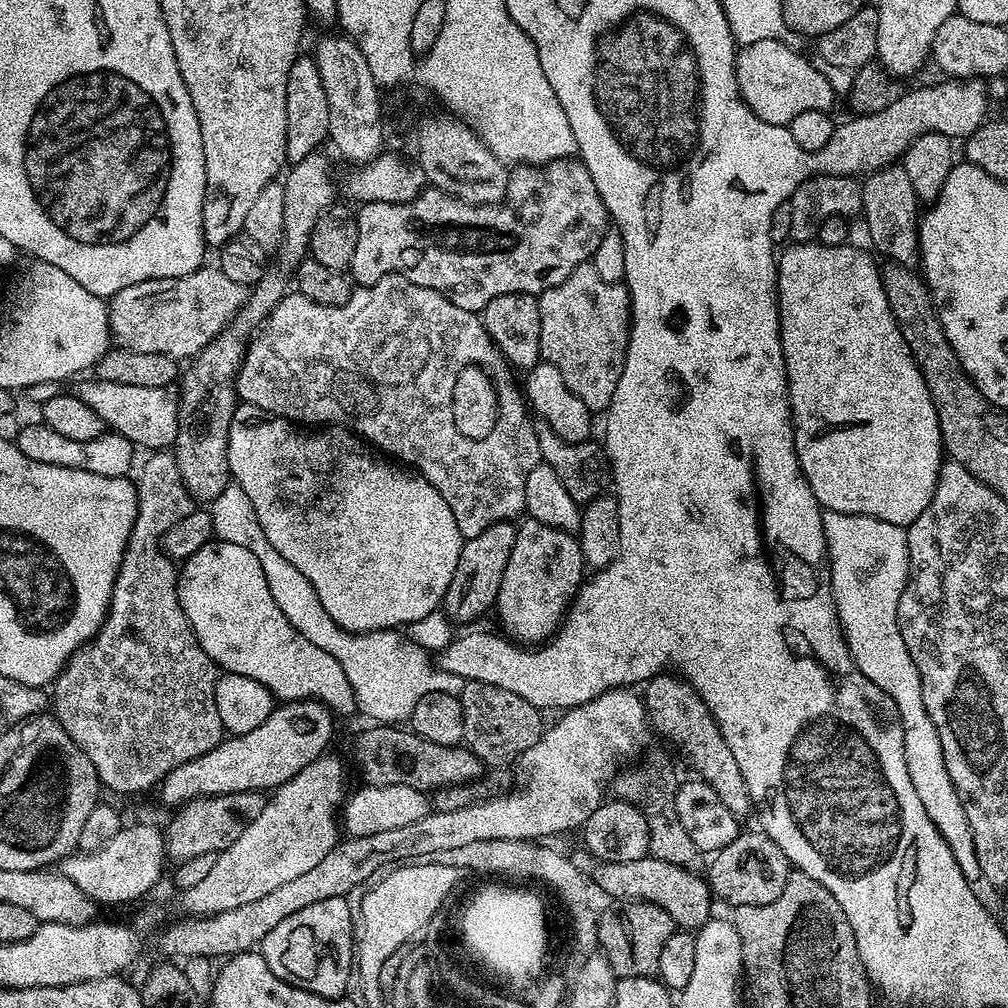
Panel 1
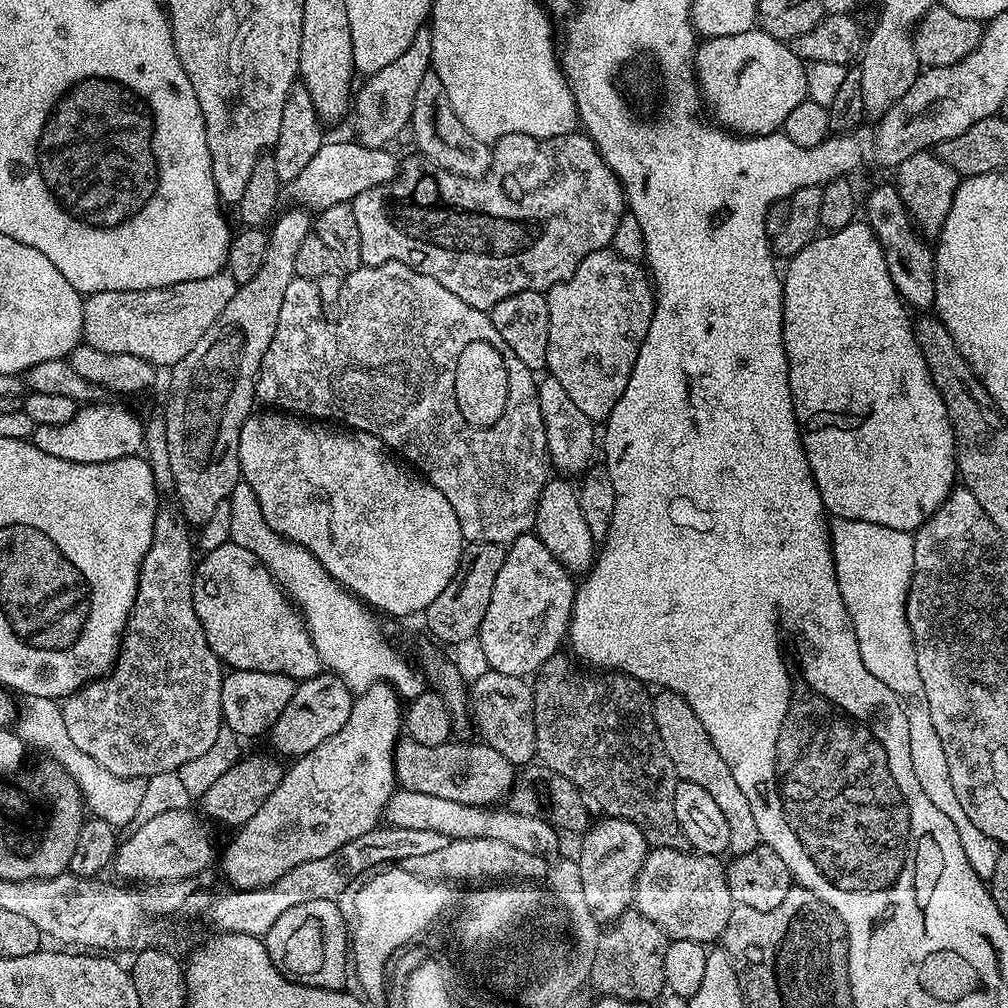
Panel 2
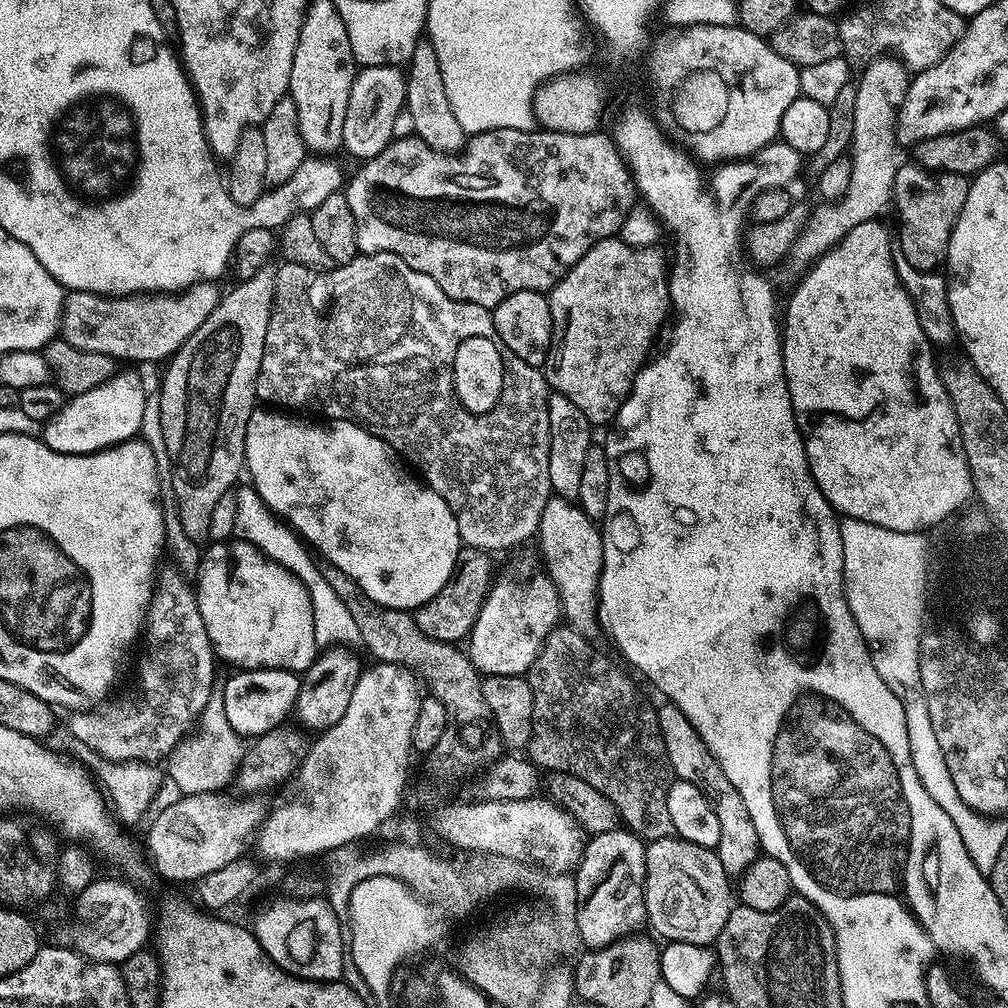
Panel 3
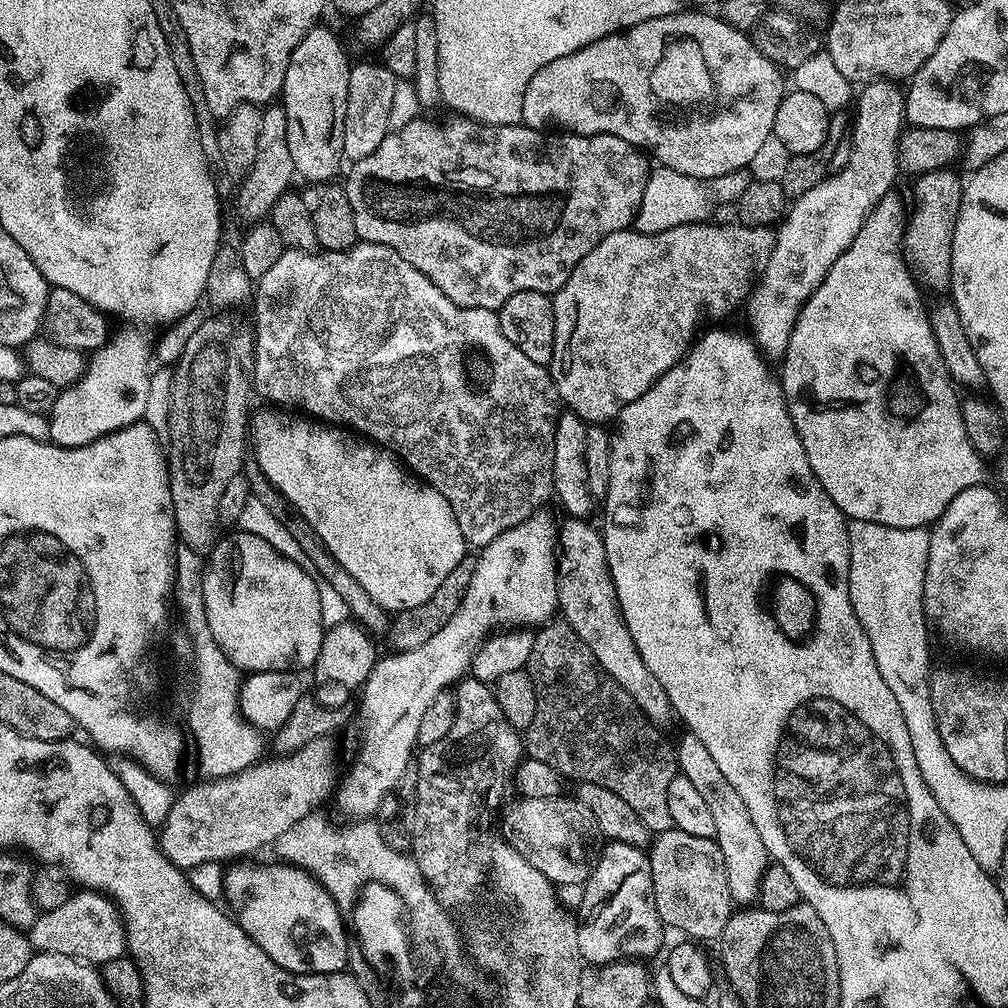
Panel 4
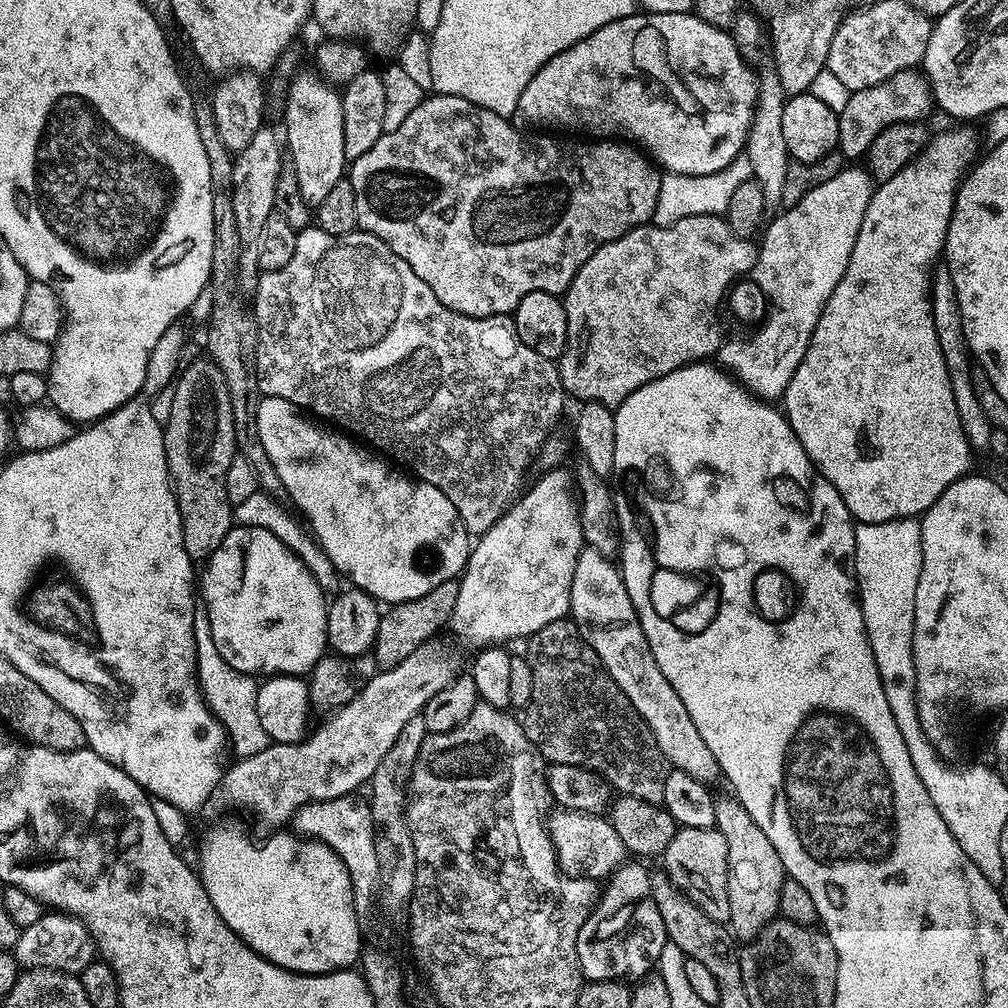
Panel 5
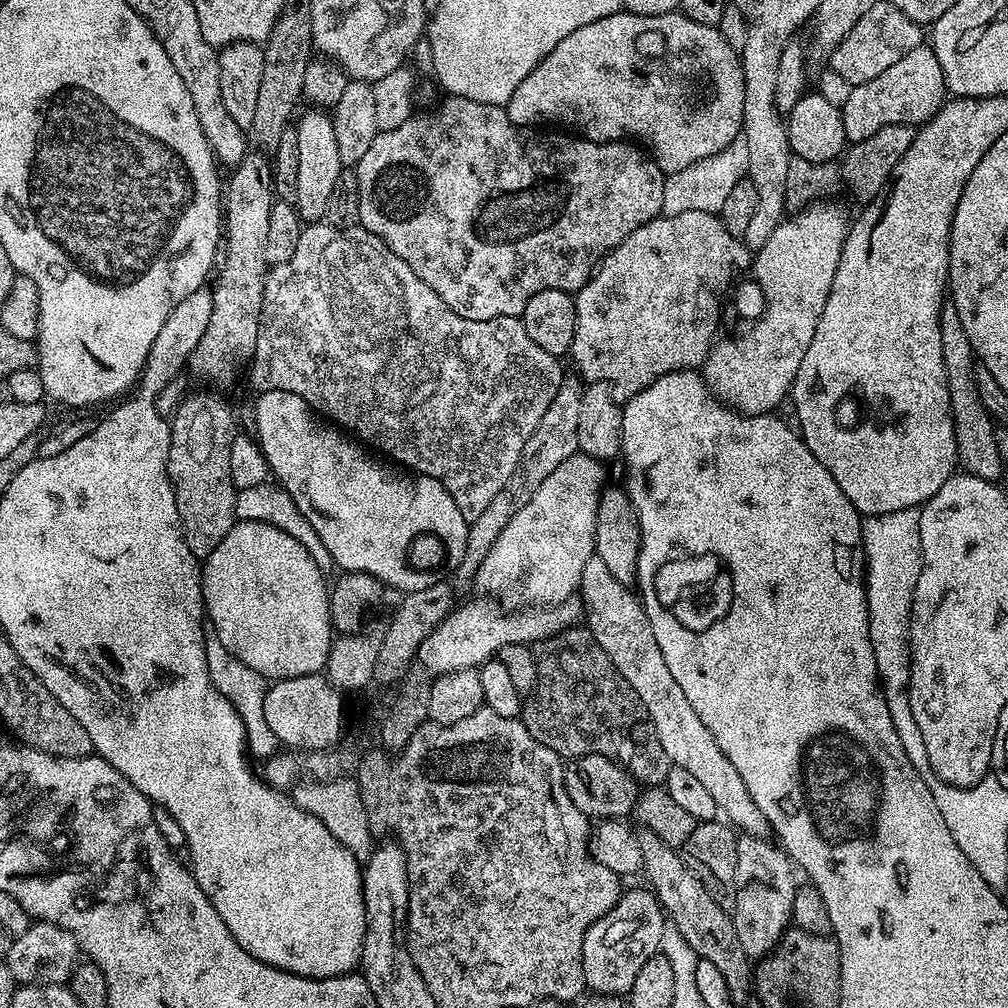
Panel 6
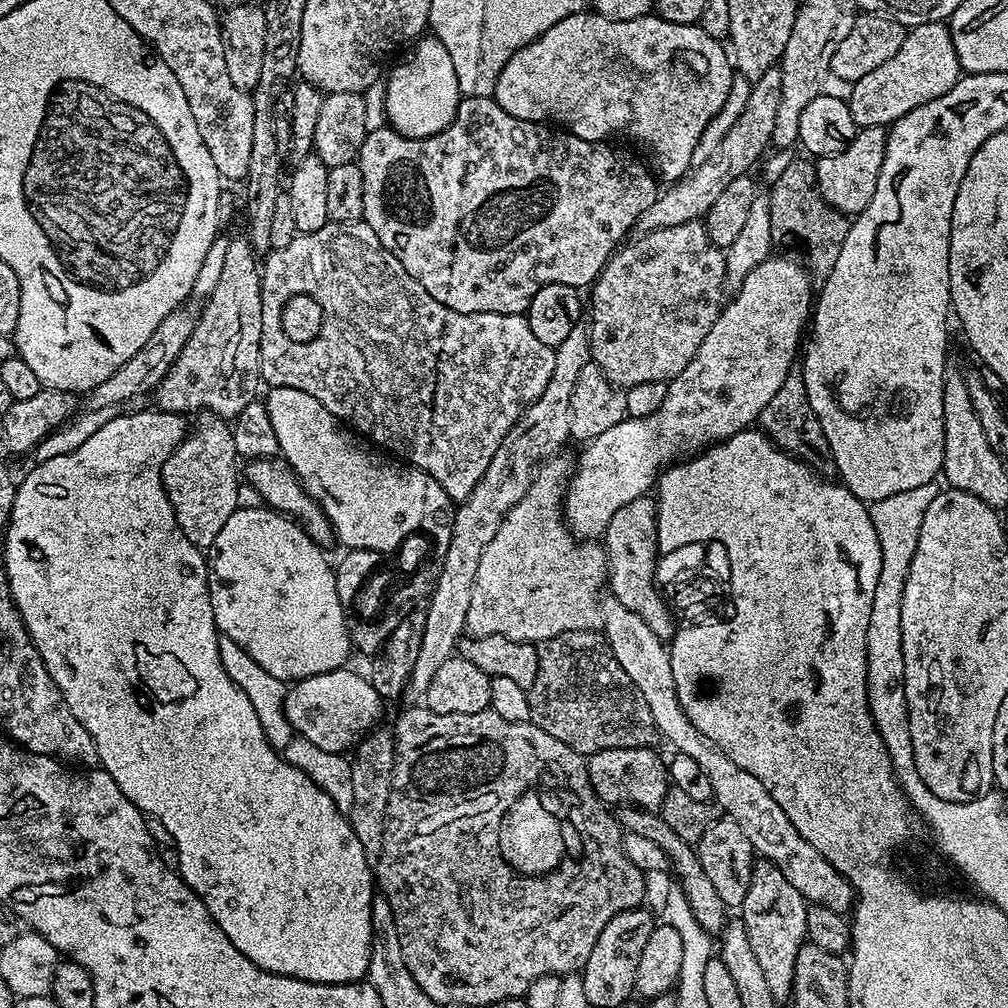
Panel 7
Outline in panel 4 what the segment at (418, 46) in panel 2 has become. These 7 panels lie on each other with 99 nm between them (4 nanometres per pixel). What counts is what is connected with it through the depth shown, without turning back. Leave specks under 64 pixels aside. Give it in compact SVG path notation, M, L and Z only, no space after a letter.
M383 63L356 64L350 67L350 86L346 98L346 122L344 123L344 160L355 162L374 154L378 146L382 146L382 138L386 138L392 127L392 107L394 106L394 86L397 77Z

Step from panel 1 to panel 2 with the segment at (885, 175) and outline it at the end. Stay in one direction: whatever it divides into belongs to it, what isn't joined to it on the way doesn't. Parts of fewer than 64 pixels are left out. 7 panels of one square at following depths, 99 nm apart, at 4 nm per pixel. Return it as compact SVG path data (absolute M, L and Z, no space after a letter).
M895 183L880 184L868 196L868 217L866 223L871 228L872 233L878 238L882 246L882 254L886 258L886 270L890 270L890 278L894 282L896 292L904 301L909 309L928 310L936 303L936 262L934 252L931 247L928 248L925 237L921 235L915 224L912 223L912 215L906 210L906 202L898 194Z

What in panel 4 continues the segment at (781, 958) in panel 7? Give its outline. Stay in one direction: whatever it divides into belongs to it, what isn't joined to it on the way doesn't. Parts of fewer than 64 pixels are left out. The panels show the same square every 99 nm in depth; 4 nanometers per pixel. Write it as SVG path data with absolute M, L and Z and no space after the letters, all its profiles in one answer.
M684 734L675 749L679 775L690 778L714 818L714 839L726 862L726 882L730 886L733 905L755 905L760 899L760 883L768 869L770 857L766 842L762 842L762 834L758 834L758 826L754 826L754 818L750 818L750 810L746 810L746 802L742 802L738 790L730 786L726 774L718 770L714 754L710 754L710 750L702 746L697 736Z

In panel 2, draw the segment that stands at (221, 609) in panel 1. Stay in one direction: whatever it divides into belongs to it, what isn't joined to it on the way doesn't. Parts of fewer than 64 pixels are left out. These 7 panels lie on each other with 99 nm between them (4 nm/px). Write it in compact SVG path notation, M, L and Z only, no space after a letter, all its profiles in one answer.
M231 542L204 552L200 557L192 574L192 605L206 634L206 642L220 661L238 672L269 672L288 676L293 682L320 675L322 665L318 650L314 650L314 642L301 613L258 557L250 554L250 550Z

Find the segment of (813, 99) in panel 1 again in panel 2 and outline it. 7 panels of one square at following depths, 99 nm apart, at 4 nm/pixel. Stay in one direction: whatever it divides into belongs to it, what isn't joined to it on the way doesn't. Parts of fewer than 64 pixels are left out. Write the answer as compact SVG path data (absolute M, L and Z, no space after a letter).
M759 30L705 39L697 47L694 67L703 95L705 92L706 95L712 96L713 102L716 103L716 112L724 123L721 125L748 138L768 138L779 133L786 118L790 118L790 110L794 110L794 106L808 99L805 61L799 60L785 41L776 40L770 34Z

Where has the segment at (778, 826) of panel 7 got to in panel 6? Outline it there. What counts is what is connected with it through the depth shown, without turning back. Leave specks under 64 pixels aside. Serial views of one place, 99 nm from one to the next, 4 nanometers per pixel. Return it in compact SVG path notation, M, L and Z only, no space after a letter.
M593 555L582 569L578 585L587 628L594 634L598 646L606 650L610 662L614 662L622 678L626 678L634 694L638 694L642 706L654 722L654 730L658 730L658 742L662 742L662 750L666 750L666 758L670 758L672 765L689 772L714 797L717 809L733 829L741 830L747 836L767 837L770 829L766 814L758 810L754 798L746 790L742 774L738 774L738 770L734 770L734 762L722 754L722 746L714 742L714 734L706 730L706 722L694 714L690 698L686 698L686 694L682 694L682 686L674 682L674 674L670 674L666 658L662 658L662 650L658 650L654 630L650 630L648 613L641 597L632 591L629 585L618 582L618 578L610 574L602 558Z

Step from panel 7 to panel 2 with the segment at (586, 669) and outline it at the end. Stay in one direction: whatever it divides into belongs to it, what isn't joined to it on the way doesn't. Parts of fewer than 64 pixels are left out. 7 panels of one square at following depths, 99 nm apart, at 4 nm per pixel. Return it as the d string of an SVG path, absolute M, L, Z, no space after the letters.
M557 654L548 659L541 666L540 671L535 673L532 697L534 698L534 730L536 731L536 760L544 764L550 770L562 774L562 778L570 778L574 786L578 786L581 792L593 805L601 808L605 817L613 816L634 822L638 830L646 838L646 842L652 848L688 848L686 834L682 834L682 826L678 826L678 818L674 814L674 790L678 783L678 777L674 770L674 762L670 762L670 754L666 754L666 746L658 734L658 726L654 726L654 714L652 713L653 697L649 689L637 677L628 676L622 670L608 670L603 674L593 674L591 671L579 672L576 669L577 661L571 655Z

